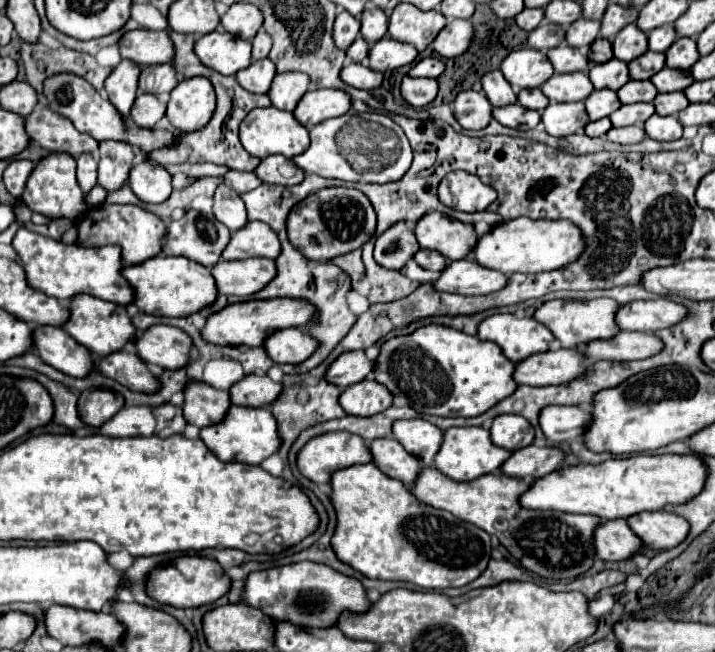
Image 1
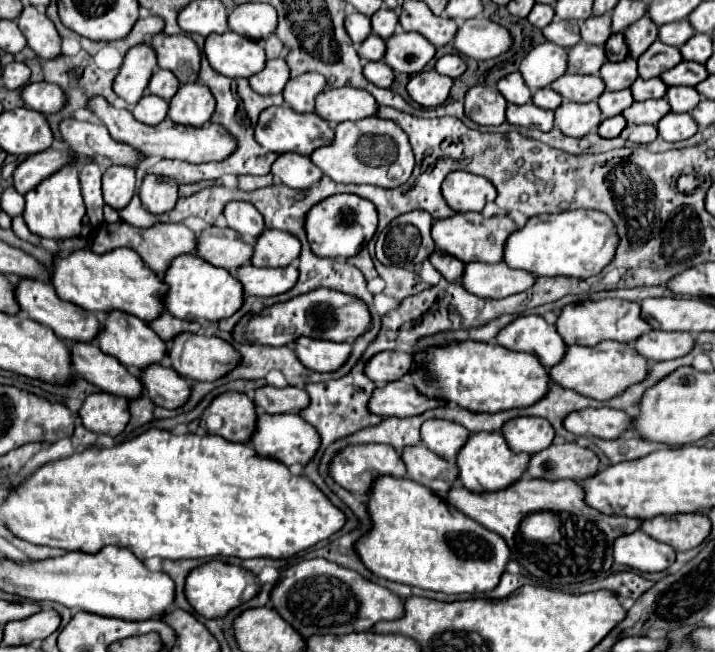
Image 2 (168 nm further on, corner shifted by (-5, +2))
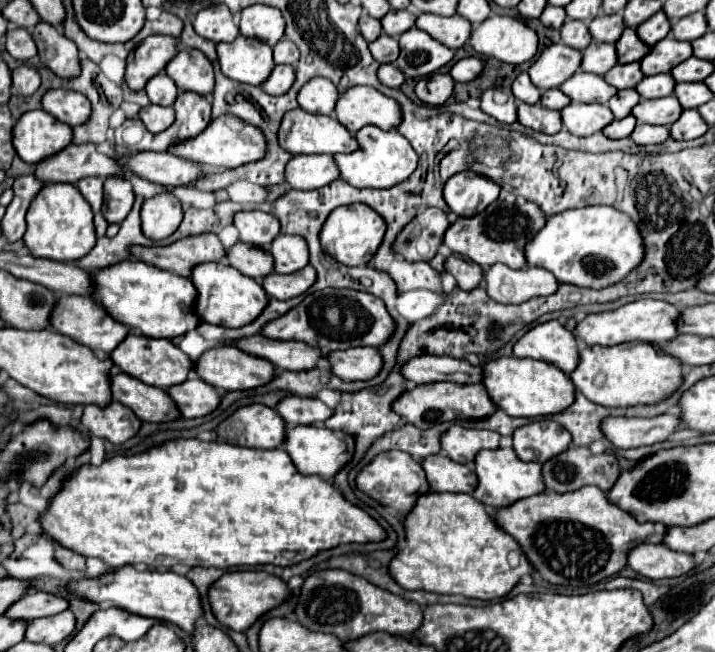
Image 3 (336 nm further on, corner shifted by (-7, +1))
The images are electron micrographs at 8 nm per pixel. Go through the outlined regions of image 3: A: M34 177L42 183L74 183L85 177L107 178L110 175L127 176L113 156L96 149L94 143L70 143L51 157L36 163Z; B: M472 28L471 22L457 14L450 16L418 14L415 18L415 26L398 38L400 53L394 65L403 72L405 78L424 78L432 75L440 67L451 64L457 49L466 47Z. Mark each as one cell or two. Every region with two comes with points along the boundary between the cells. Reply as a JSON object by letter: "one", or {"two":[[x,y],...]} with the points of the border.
{"A":"one","B":{"two":[[415,26],[425,30],[434,38],[455,50]]}}

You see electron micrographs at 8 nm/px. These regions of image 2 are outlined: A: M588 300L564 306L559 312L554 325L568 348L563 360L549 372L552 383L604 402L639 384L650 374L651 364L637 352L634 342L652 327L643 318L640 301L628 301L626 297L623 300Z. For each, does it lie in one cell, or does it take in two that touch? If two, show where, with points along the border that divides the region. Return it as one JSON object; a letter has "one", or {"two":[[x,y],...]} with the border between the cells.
{"A":{"two":[[633,343],[607,339],[589,346],[578,344],[568,346]]}}

